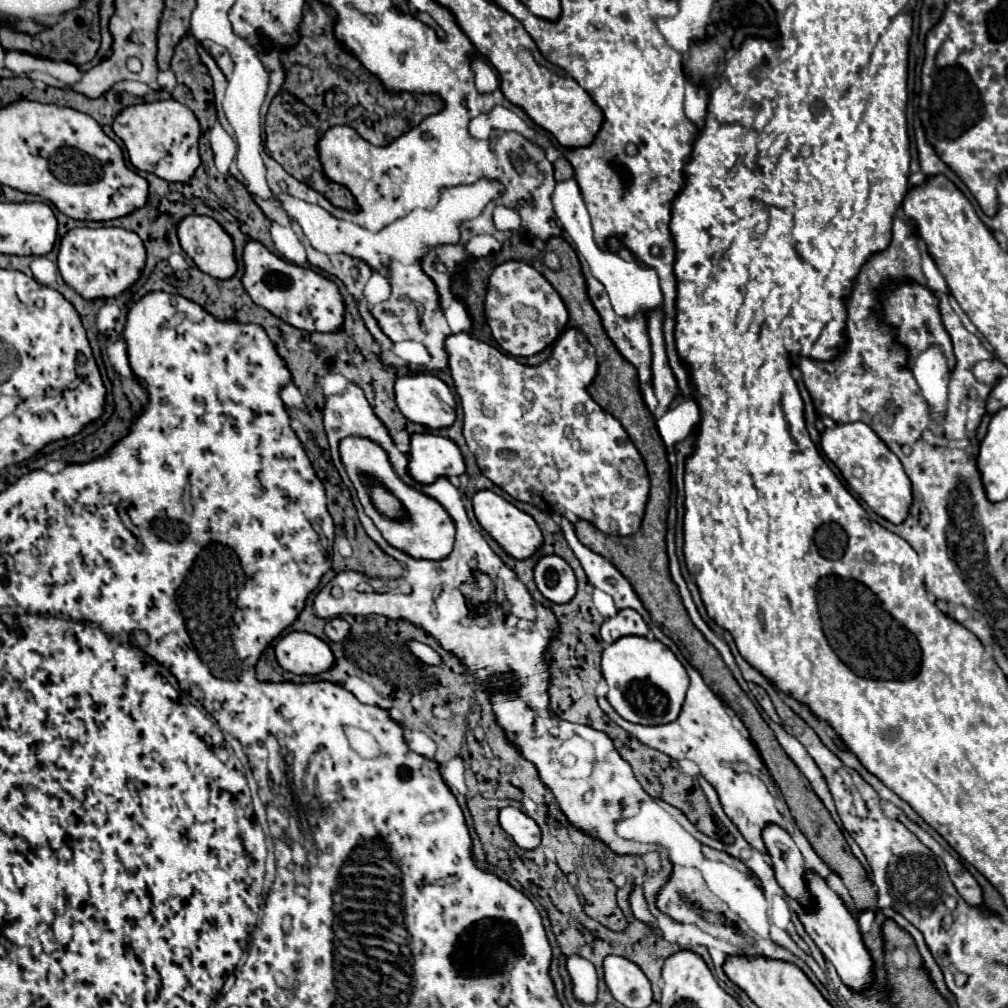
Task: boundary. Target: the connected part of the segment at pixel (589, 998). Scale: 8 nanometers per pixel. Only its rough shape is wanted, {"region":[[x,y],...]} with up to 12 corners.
{"region":[[571,954],[565,968],[571,992],[581,1004],[597,1000],[593,964]]}

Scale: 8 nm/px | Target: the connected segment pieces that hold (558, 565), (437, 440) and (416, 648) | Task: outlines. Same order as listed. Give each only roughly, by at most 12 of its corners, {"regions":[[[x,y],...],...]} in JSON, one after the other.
{"regions":[[[557,554],[535,564],[539,592],[555,604],[577,592],[573,568]],[[429,432],[409,440],[409,476],[461,476],[457,444]],[[407,640],[407,648],[425,664],[439,664],[439,654],[423,642]]]}

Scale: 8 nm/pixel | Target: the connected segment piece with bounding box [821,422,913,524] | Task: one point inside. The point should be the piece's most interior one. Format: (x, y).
(883, 485)

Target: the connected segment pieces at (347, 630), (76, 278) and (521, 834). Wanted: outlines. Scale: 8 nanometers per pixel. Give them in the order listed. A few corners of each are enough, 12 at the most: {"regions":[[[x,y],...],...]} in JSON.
{"regions":[[[345,619],[329,620],[324,632],[333,642],[341,642],[351,634]],[[73,228],[59,272],[83,298],[115,298],[145,266],[123,228]],[[503,808],[499,824],[523,850],[541,842],[541,830],[519,808]]]}

